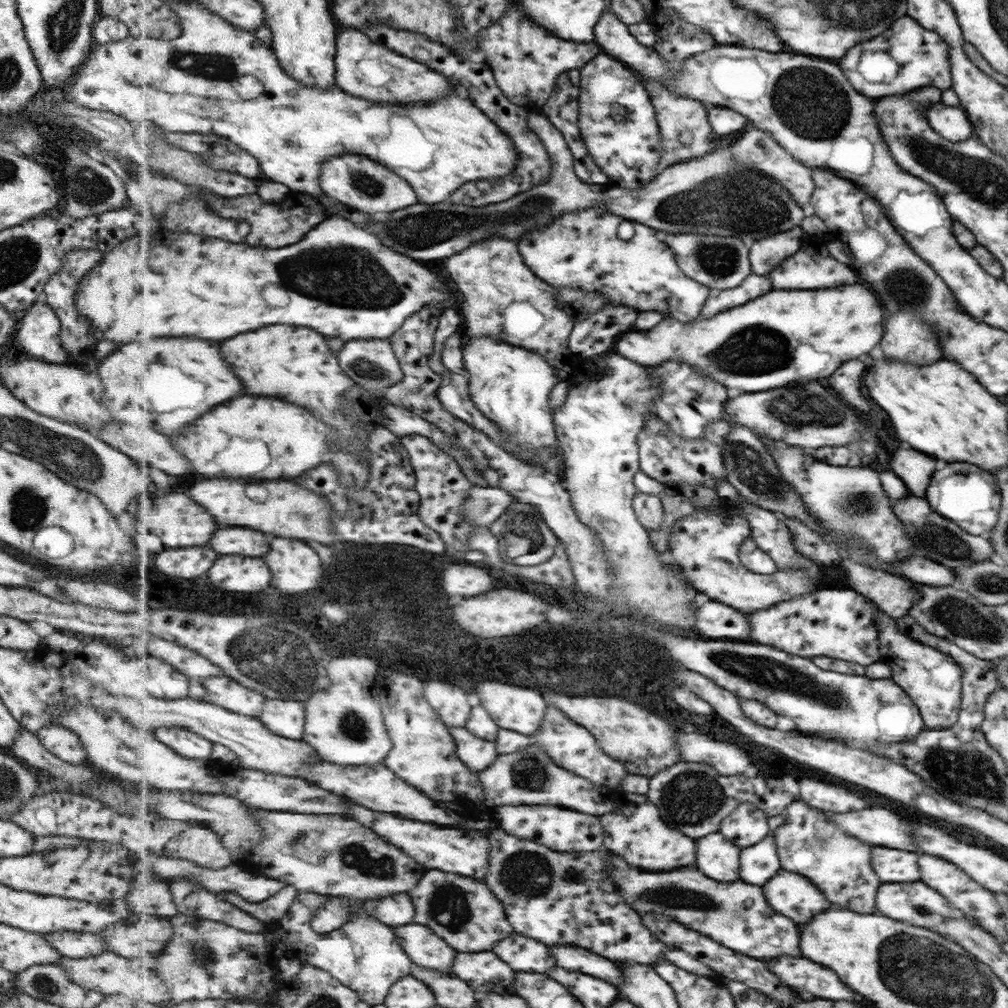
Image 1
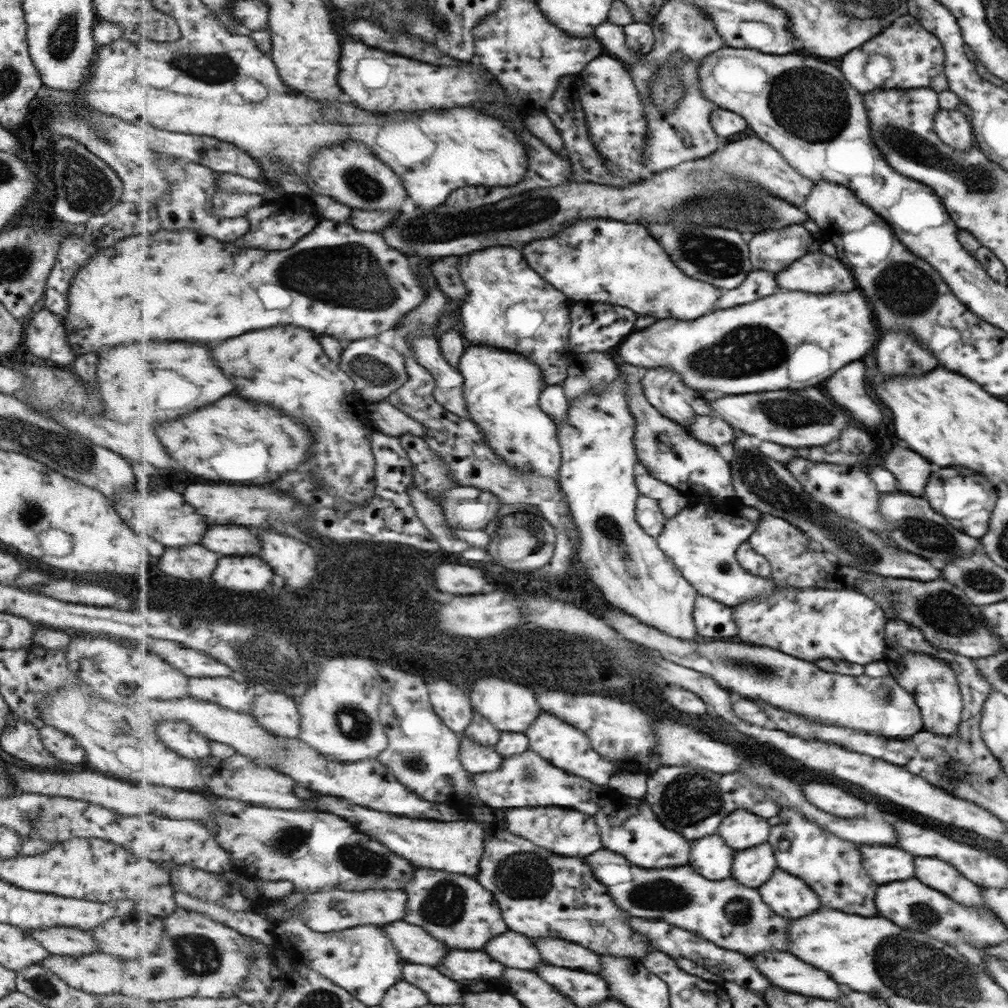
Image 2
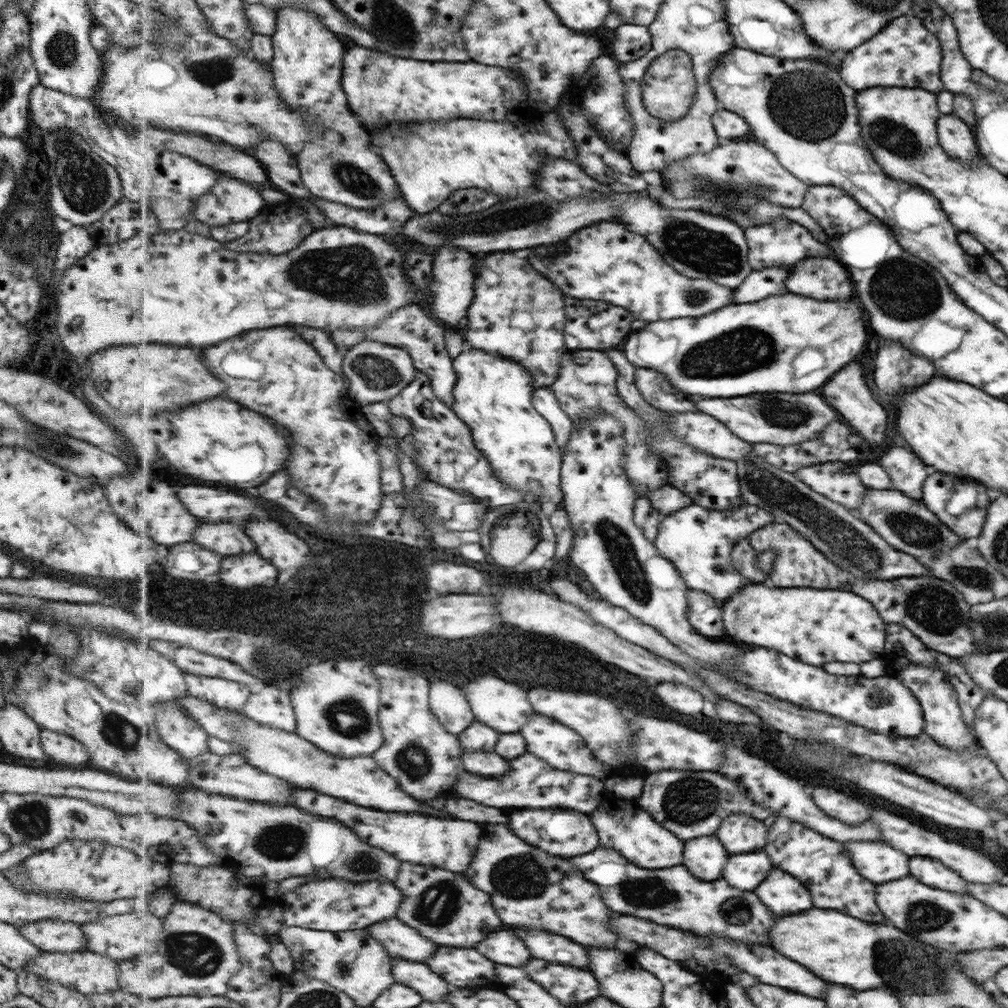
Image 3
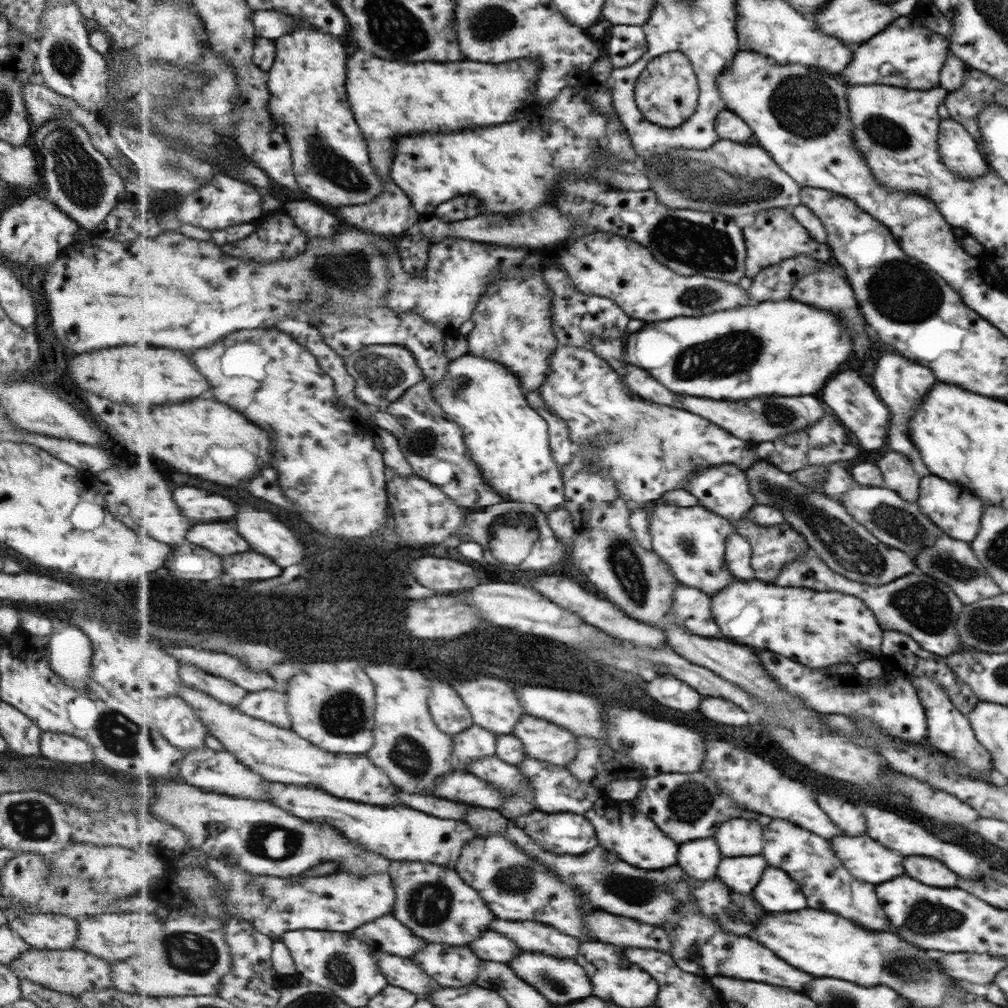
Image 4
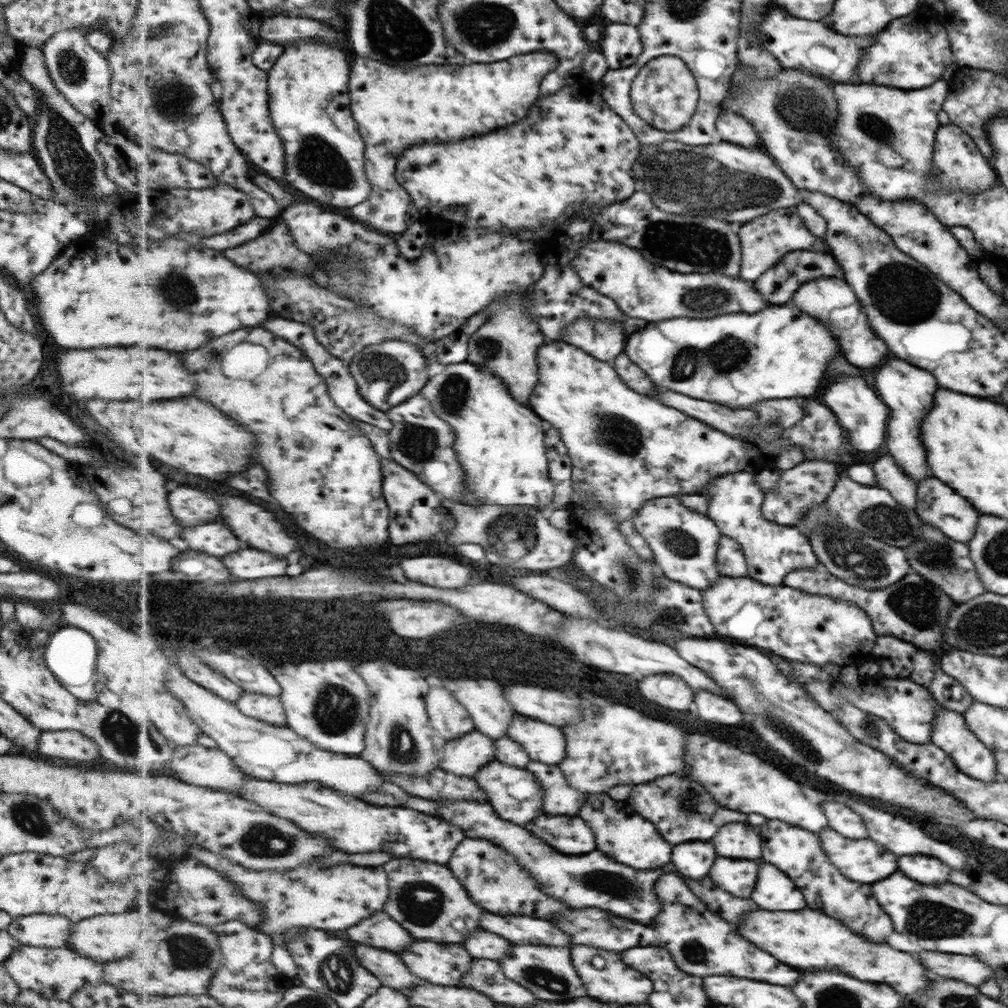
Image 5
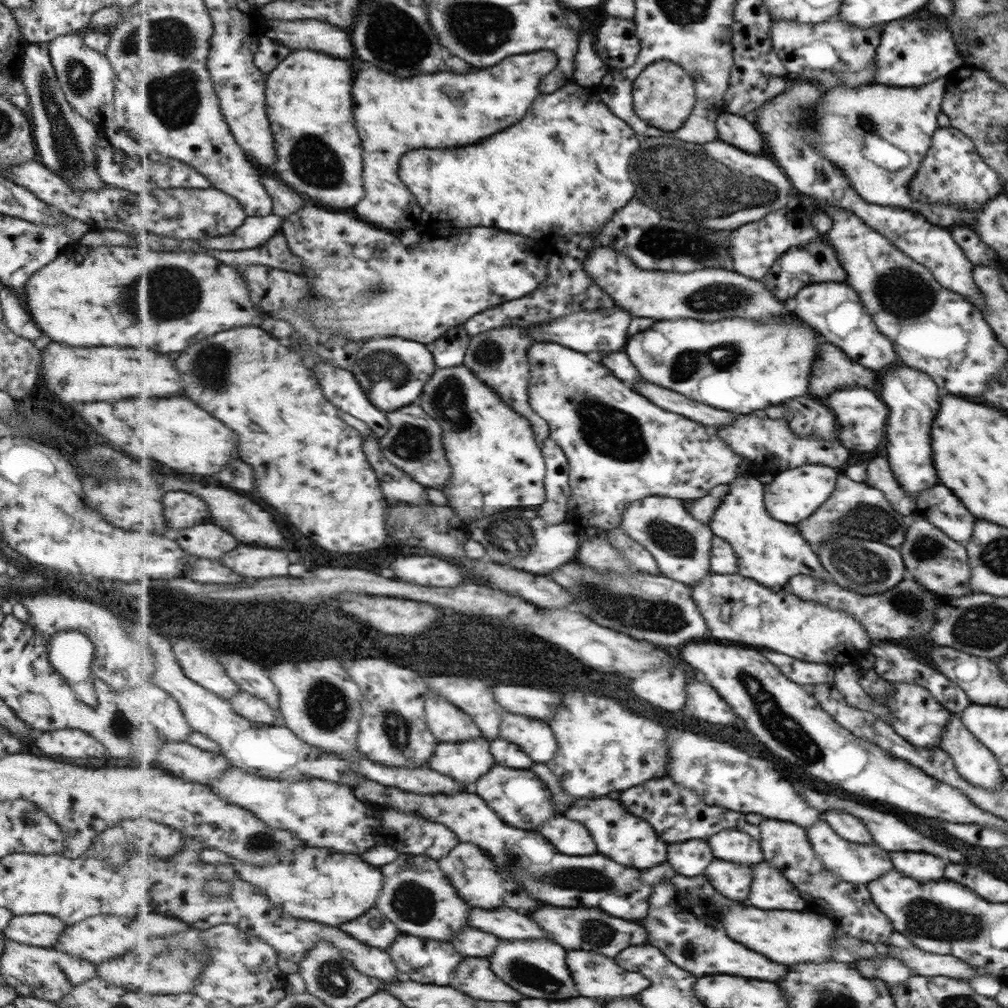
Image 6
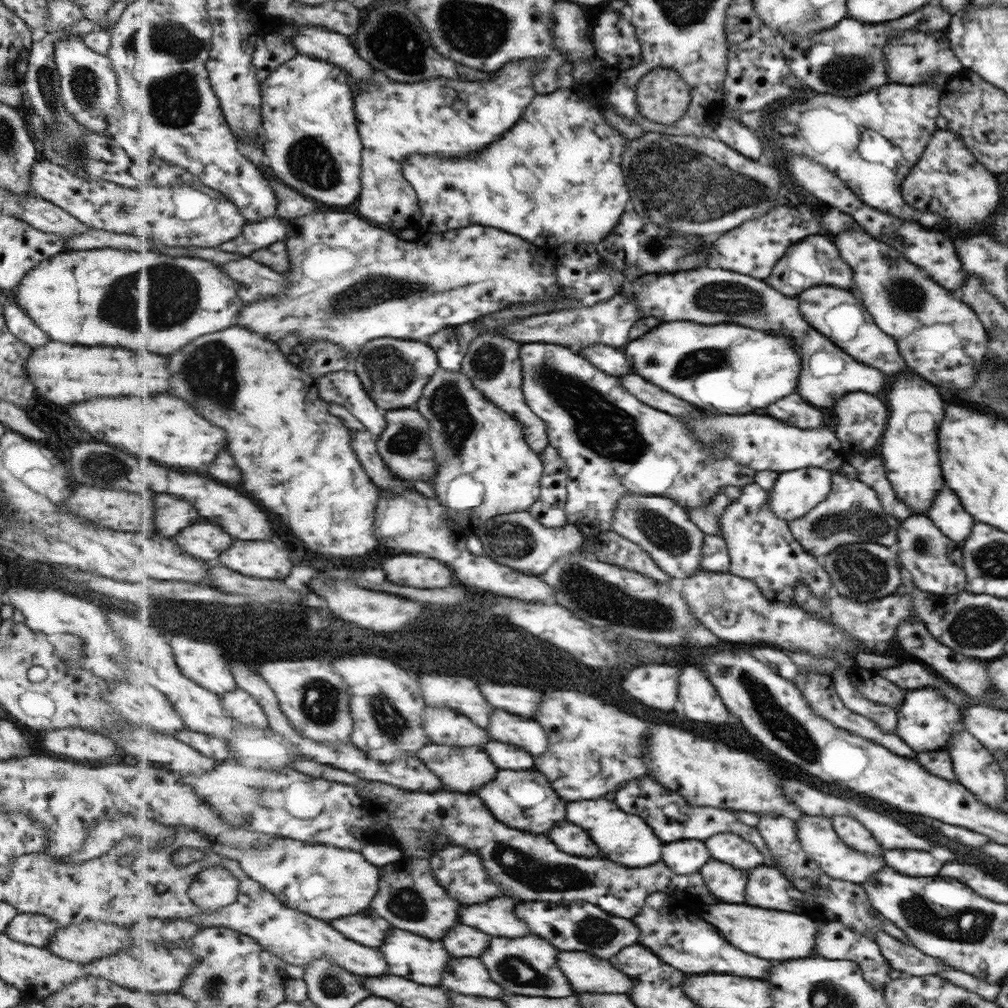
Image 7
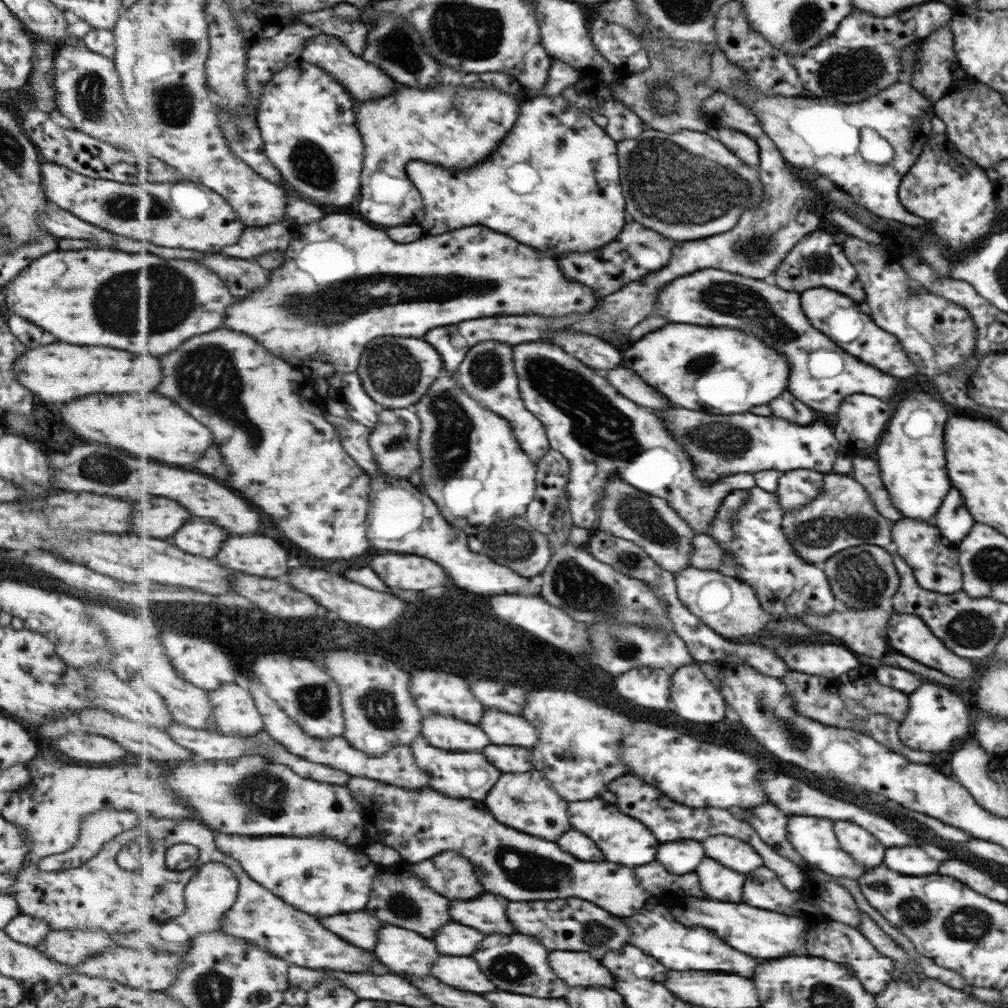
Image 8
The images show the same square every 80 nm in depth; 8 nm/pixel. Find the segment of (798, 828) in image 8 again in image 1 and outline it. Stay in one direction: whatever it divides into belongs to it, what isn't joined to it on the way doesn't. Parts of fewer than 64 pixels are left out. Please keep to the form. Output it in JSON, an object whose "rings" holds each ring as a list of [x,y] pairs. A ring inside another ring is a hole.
{"rings":[[[879,848],[871,852],[871,865],[875,864],[875,876],[879,882],[915,882],[919,881],[917,854],[893,848]]]}

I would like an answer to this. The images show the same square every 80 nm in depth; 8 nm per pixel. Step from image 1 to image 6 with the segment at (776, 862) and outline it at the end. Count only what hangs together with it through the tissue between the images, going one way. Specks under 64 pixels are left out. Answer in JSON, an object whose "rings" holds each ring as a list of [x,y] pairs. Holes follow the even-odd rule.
{"rings":[[[715,860],[715,864],[711,864],[711,868],[707,868],[705,876],[711,880],[711,884],[715,884],[715,888],[725,894],[731,900],[747,900],[749,890],[751,890],[751,882],[753,882],[753,868],[751,866],[743,866],[743,864],[731,864],[727,860]]]}

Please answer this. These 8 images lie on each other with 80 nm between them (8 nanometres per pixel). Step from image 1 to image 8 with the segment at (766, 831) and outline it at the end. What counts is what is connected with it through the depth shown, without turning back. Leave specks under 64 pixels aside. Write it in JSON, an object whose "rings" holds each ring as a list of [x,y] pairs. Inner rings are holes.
{"rings":[[[709,836],[705,842],[707,856],[727,864],[727,868],[735,872],[749,874],[763,866],[761,854],[755,850],[754,845],[733,836]]]}

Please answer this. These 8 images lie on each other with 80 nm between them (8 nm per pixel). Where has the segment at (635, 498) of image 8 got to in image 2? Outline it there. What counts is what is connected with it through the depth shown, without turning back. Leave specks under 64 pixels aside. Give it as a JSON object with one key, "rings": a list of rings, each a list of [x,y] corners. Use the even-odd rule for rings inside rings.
{"rings":[[[705,503],[689,505],[668,519],[657,539],[663,552],[674,560],[683,576],[698,589],[699,594],[710,596],[731,608],[738,607],[738,604],[747,603],[748,600],[762,599],[791,587],[779,586],[772,577],[765,578],[746,572],[735,558],[737,548],[743,542],[748,542],[763,515],[759,509],[744,506],[730,510]]]}

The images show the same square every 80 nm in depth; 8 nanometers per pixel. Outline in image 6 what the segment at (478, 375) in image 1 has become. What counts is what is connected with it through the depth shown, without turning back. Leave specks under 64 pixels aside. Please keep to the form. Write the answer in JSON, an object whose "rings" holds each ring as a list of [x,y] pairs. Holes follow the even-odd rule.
{"rings":[[[457,366],[453,368],[437,369],[434,372],[435,376],[427,383],[423,391],[423,400],[416,400],[416,403],[421,404],[435,420],[440,421],[442,425],[442,437],[446,447],[446,456],[449,457],[450,464],[453,465],[453,475],[450,476],[449,484],[442,490],[447,498],[447,507],[452,507],[457,516],[459,516],[465,524],[479,520],[479,518],[487,518],[497,512],[509,510],[509,508],[537,508],[540,504],[546,502],[546,457],[543,454],[542,447],[539,445],[537,436],[534,435],[534,425],[531,424],[527,417],[523,416],[518,410],[513,409],[513,406],[507,404],[502,399],[502,395],[498,393],[493,385],[489,385],[486,381],[481,380],[470,368]]]}

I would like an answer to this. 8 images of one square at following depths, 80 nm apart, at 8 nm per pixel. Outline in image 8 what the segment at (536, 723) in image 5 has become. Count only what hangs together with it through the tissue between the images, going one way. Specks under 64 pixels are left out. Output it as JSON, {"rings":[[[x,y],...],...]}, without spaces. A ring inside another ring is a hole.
{"rings":[[[487,708],[479,725],[493,744],[515,745],[534,752],[541,739],[538,728],[523,715]]]}

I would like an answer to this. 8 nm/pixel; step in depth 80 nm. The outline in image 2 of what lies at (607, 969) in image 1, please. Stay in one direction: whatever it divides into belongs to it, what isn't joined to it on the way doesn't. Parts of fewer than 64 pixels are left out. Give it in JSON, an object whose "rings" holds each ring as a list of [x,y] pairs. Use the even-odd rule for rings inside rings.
{"rings":[[[535,939],[539,952],[550,965],[559,965],[565,968],[581,968],[583,972],[601,972],[599,954],[580,944],[560,939]]]}

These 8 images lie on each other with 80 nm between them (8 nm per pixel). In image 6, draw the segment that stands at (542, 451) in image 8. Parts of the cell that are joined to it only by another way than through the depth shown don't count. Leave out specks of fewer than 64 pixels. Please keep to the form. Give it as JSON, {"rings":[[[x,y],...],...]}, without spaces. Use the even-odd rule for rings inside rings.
{"rings":[[[507,324],[503,328],[494,328],[489,332],[482,332],[477,336],[472,336],[469,348],[467,349],[467,358],[464,365],[470,368],[481,380],[487,384],[493,385],[502,399],[507,404],[518,410],[527,420],[534,425],[534,435],[537,436],[539,445],[550,438],[550,424],[530,405],[530,378],[531,367],[529,359],[529,350],[534,346],[536,340],[525,332],[527,328],[518,324]]]}

